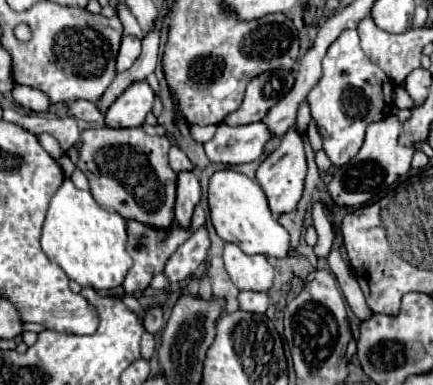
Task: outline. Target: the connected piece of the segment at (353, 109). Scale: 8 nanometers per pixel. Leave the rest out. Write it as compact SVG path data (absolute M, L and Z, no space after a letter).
M344 30L328 48L322 60L322 78L308 94L312 118L318 124L324 150L334 166L344 166L352 160L364 142L366 126L386 118L394 106L392 90L394 82L362 52L358 32Z

